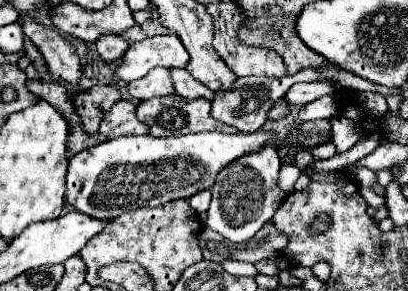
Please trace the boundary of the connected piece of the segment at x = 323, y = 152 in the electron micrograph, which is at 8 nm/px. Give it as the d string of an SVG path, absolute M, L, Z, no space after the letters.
M324 143L324 145L318 145L318 147L308 149L308 151L314 155L314 159L330 159L330 157L336 155L334 143Z

